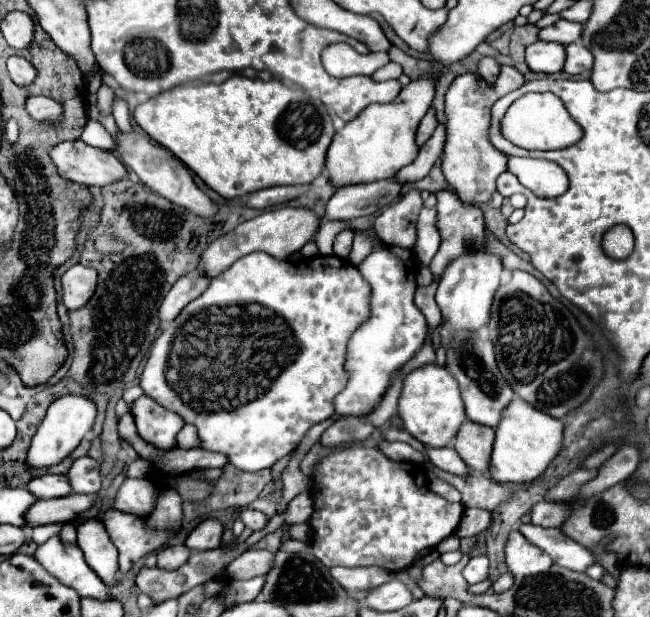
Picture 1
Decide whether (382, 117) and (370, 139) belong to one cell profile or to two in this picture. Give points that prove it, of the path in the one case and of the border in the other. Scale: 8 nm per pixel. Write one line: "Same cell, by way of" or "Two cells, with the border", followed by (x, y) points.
Same cell, by way of (382, 129)

